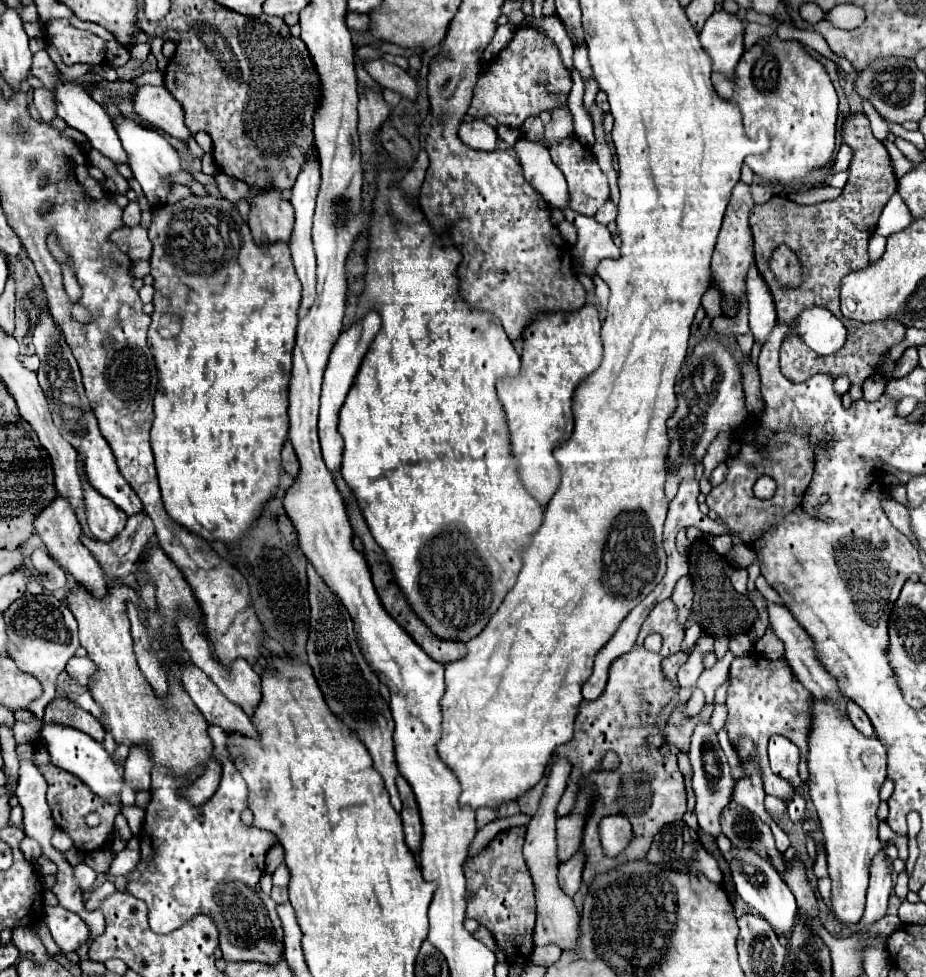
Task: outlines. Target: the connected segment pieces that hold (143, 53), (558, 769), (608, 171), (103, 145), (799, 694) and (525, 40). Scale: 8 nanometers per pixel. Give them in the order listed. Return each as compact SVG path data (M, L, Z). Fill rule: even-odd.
M136 44L134 48L130 48L130 60L136 62L136 64L144 64L148 54L150 54L150 46L148 44Z
M556 756L550 774L546 776L546 790L542 794L538 812L530 818L530 824L526 828L526 844L524 844L524 858L526 864L530 866L534 884L536 884L536 896L538 896L538 918L536 918L536 928L534 928L534 946L548 946L548 944L558 944L562 950L576 950L578 948L578 936L580 936L580 916L574 908L572 898L564 896L560 892L560 886L556 884L556 806L560 802L560 796L566 790L568 776L572 772L570 760Z
M596 136L596 144L592 146L592 152L602 168L602 172L608 176L608 184L610 184L610 200L614 204L618 204L618 186L616 186L616 170L612 168L612 156L610 156L610 150L606 146L606 140L604 136Z
M60 80L56 84L56 90L54 90L54 96L56 96L56 112L58 116L70 126L70 128L76 128L80 130L92 144L92 148L96 148L102 156L110 158L116 166L118 164L130 164L130 156L128 152L122 148L122 142L118 138L118 132L112 124L112 118L108 116L108 112L90 98L86 86L82 82L66 82L66 80Z
M748 654L742 658L734 658L730 666L730 686L728 686L728 720L726 720L726 732L728 738L734 744L736 738L750 738L756 748L758 766L762 772L762 782L767 795L778 797L784 802L794 796L794 786L776 776L772 772L767 754L768 738L774 732L780 732L788 740L792 740L800 748L800 778L808 780L808 736L812 726L812 694L794 678L790 666L780 660L768 660L762 654Z
M518 28L510 44L488 64L484 72L480 72L480 80L474 88L474 98L468 108L468 114L474 118L494 116L498 124L522 128L526 118L540 116L540 112L552 112L554 108L566 108L570 88L572 76L564 66L554 40L550 40L536 28ZM540 68L548 72L548 80L552 88L556 88L556 92L548 92L544 86L536 84L536 70Z

